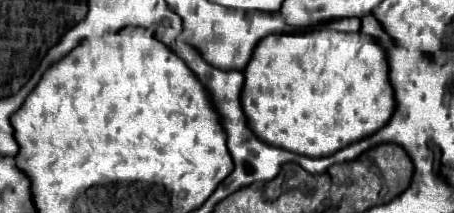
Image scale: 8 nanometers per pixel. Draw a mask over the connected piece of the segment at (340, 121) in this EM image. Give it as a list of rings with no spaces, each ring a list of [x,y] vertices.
[[[317,29],[305,35],[269,35],[265,37],[257,49],[253,51],[251,63],[245,67],[245,85],[243,85],[243,111],[247,115],[249,127],[255,131],[255,135],[261,135],[261,141],[275,145],[275,147],[285,147],[293,153],[301,153],[307,157],[325,157],[337,153],[341,147],[347,147],[349,143],[357,143],[357,139],[365,139],[373,135],[373,131],[379,131],[381,125],[385,125],[395,107],[395,95],[393,87],[389,83],[389,63],[387,63],[387,51],[377,45],[377,41],[361,31],[357,33],[341,33],[341,31],[331,31],[331,29]]]

